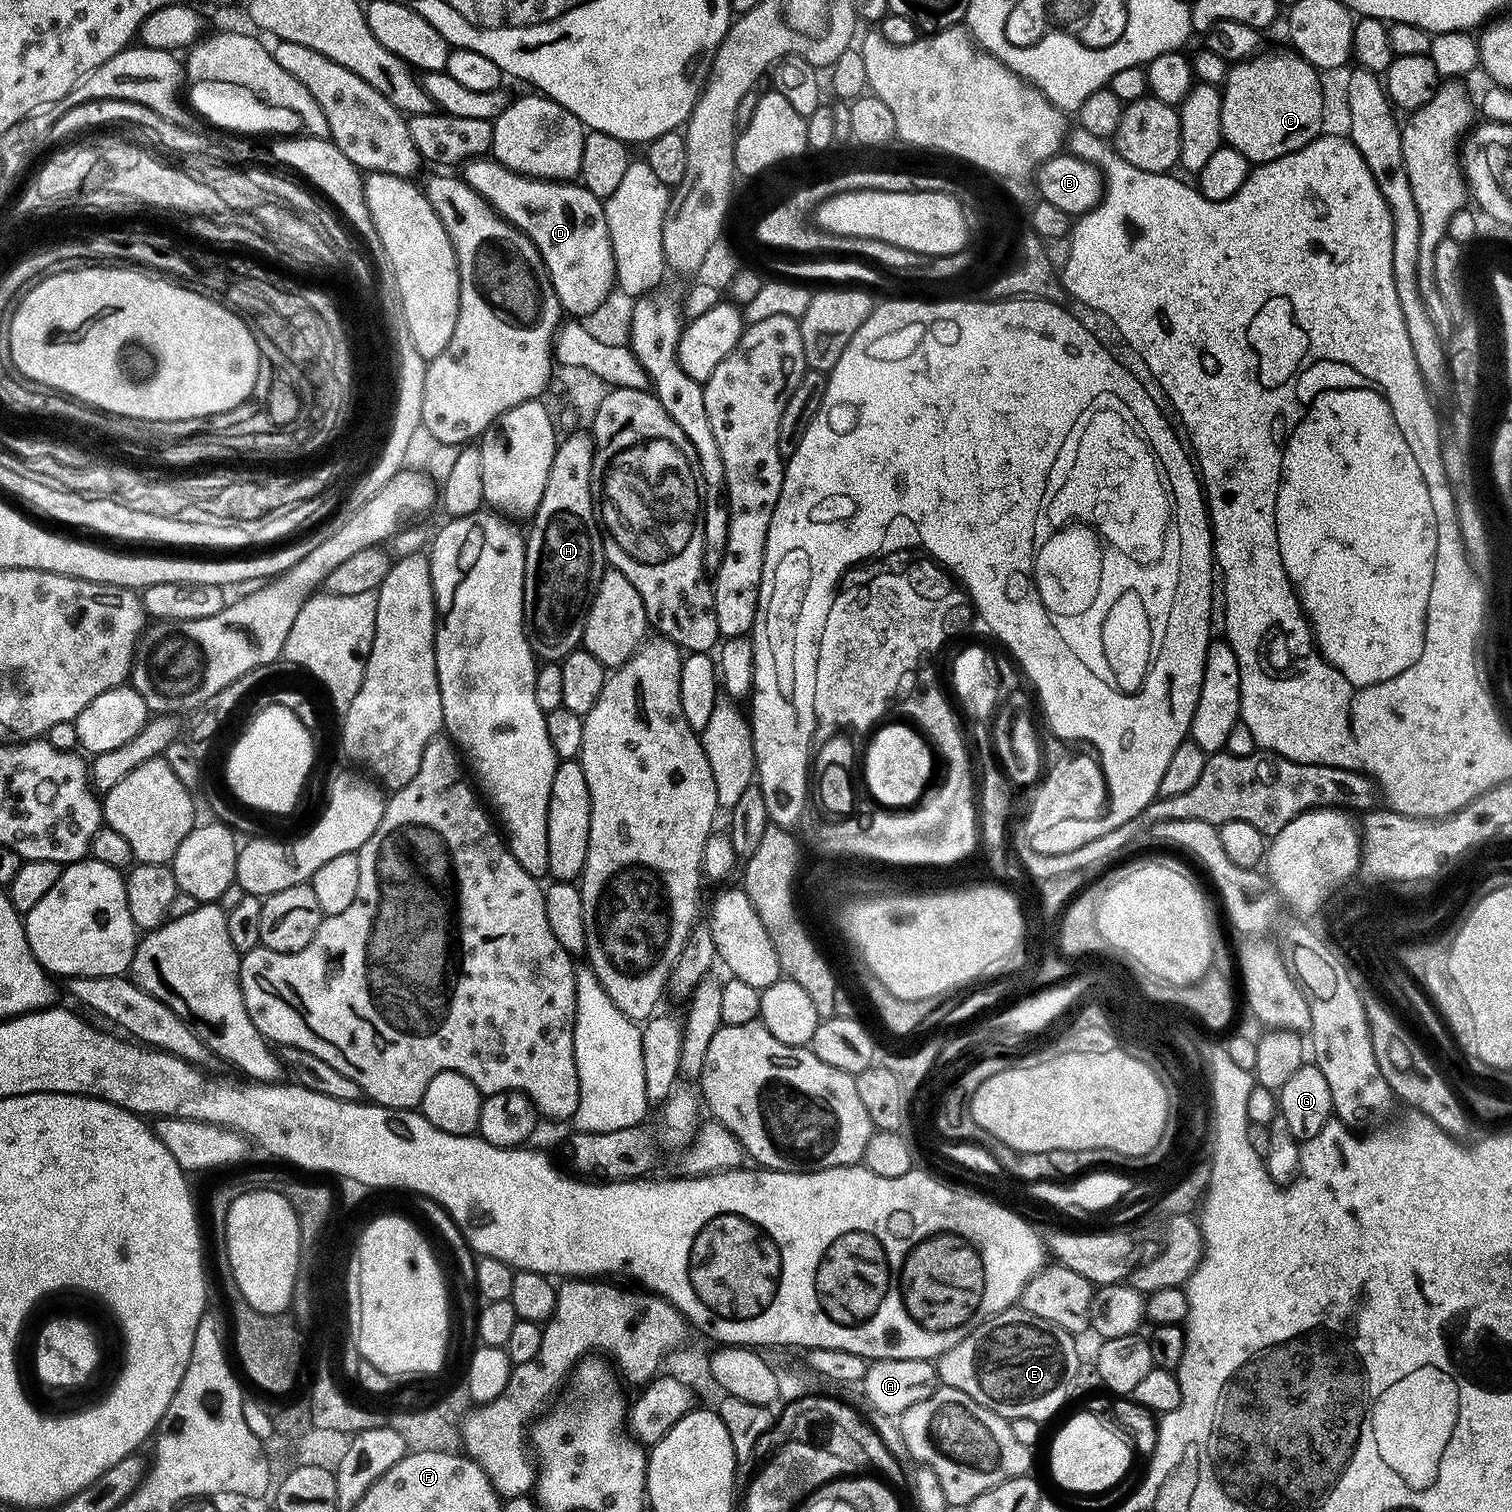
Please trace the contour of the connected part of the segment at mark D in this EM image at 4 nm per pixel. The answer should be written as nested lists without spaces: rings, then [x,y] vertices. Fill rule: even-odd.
[[[491,158],[469,160],[463,165],[462,178],[499,214],[507,224],[514,225],[538,250],[548,271],[550,282],[560,299],[560,307],[572,318],[587,318],[602,306],[616,282],[616,263],[606,226],[604,200],[596,197],[580,182],[539,180],[533,176],[520,176]]]

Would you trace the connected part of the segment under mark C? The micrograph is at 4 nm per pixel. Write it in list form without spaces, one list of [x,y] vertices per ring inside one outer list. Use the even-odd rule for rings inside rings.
[[[1264,50],[1255,56],[1248,57],[1247,60],[1235,61],[1235,63],[1227,69],[1227,76],[1222,83],[1221,134],[1223,136],[1223,143],[1238,151],[1239,154],[1244,155],[1245,158],[1253,165],[1265,164],[1274,158],[1282,158],[1294,150],[1302,150],[1302,146],[1306,146],[1311,140],[1314,140],[1317,136],[1321,135],[1323,129],[1320,128],[1324,124],[1324,88],[1320,85],[1321,73],[1315,68],[1315,66],[1313,66],[1310,62],[1306,62],[1294,50],[1287,51],[1288,52],[1267,52],[1267,50]]]

